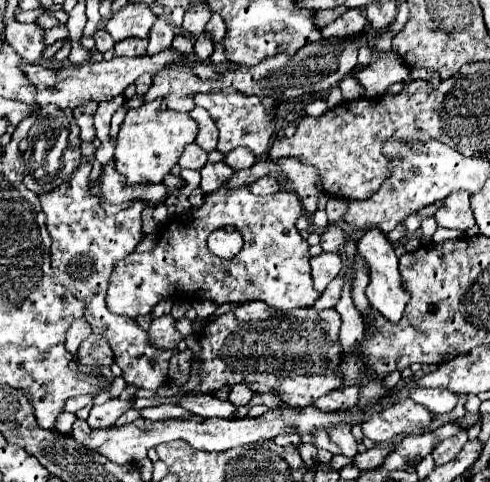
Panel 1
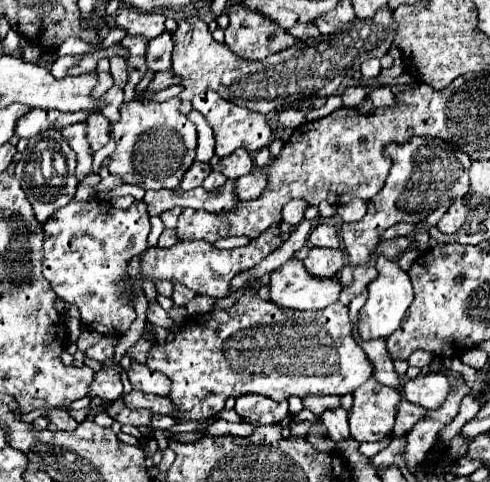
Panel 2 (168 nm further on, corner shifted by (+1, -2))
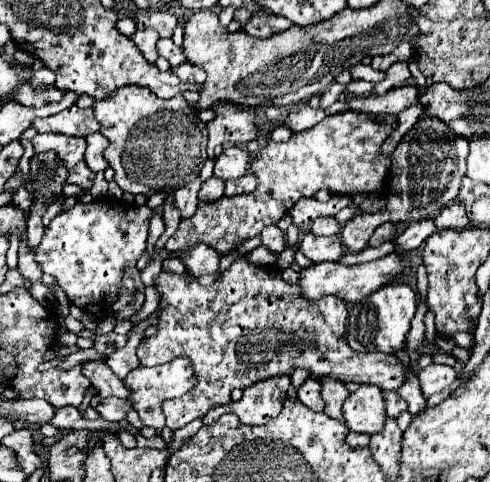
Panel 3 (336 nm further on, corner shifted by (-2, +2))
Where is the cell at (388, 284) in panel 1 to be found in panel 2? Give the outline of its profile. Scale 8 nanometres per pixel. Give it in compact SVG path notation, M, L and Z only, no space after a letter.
M381 258L381 262L377 262L377 270L379 270L379 276L367 286L369 296L367 296L367 302L365 302L365 306L361 308L361 312L357 316L359 318L357 330L359 330L361 340L391 336L401 326L401 322L405 318L405 312L413 302L411 280L409 280L407 272L403 272L399 268L397 262L389 262L387 258Z

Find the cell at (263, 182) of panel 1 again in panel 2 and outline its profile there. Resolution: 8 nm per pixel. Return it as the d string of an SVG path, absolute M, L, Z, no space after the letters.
M253 170L251 174L245 174L245 178L237 178L235 182L235 194L241 198L241 200L253 200L261 194L261 190L265 188L265 172L263 170Z

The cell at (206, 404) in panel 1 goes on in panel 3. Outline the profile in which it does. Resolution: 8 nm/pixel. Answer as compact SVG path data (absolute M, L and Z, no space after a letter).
M86 362L84 364L84 376L90 378L92 386L98 390L102 396L116 396L116 398L128 398L132 390L124 384L122 378L118 378L104 362Z

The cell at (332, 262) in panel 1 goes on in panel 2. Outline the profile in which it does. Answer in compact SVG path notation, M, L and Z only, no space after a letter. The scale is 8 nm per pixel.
M311 248L309 256L303 260L305 268L319 278L329 278L333 274L337 274L345 260L343 260L343 252L341 250L331 250L331 248Z

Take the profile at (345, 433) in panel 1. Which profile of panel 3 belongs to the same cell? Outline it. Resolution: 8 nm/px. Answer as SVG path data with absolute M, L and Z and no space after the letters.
M322 378L322 398L326 402L324 414L328 414L330 418L336 418L340 422L344 422L344 414L342 414L342 404L348 398L348 390L346 384L340 380L332 380L332 378Z

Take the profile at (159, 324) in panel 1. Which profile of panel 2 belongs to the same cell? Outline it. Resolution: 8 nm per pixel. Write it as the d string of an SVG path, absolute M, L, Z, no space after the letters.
M139 338L139 340L127 350L127 356L129 356L131 360L139 362L139 364L145 364L145 360L147 360L147 352L149 352L149 346L153 346L151 340L147 340L147 338Z

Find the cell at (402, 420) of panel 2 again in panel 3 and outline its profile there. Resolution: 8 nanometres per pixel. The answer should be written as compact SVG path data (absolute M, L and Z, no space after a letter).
M384 392L386 398L386 412L390 418L398 418L402 412L406 412L406 402L396 392Z

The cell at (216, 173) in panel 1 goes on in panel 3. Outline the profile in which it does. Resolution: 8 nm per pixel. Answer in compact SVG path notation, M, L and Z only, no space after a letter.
M216 176L208 178L208 180L202 184L198 198L204 200L204 202L214 202L214 200L222 198L222 196L224 196L224 184L226 184L226 182L224 182L222 178L216 178Z

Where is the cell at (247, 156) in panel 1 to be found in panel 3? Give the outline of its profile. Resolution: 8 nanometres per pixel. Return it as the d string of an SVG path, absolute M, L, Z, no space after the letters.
M226 148L214 164L214 176L224 178L224 180L232 180L232 178L240 178L248 172L248 162L250 162L250 154L242 148Z

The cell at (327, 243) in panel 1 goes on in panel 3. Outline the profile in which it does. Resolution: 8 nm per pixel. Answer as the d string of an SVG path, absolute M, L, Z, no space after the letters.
M324 216L324 218L316 218L312 224L312 234L316 236L334 236L340 232L340 224L332 218L332 216Z

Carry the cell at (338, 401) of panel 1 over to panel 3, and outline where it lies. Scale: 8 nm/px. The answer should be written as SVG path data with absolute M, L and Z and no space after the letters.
M308 378L308 380L298 388L298 400L300 400L304 406L308 406L310 410L322 412L322 410L324 410L324 400L322 400L320 390L322 390L320 382Z

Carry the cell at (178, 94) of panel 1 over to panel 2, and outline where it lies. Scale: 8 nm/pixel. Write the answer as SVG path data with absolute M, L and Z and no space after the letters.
M383 6L375 12L373 18L359 20L355 18L343 30L317 36L313 42L299 40L291 48L267 56L263 60L243 60L237 58L225 44L219 44L211 38L207 22L199 16L191 16L179 22L177 32L173 34L173 72L183 78L181 112L191 112L191 100L203 90L215 90L225 100L241 98L241 106L249 110L279 110L295 100L311 96L333 96L347 78L347 70L365 62L367 58L383 58L391 48L397 34L397 22L389 6Z

